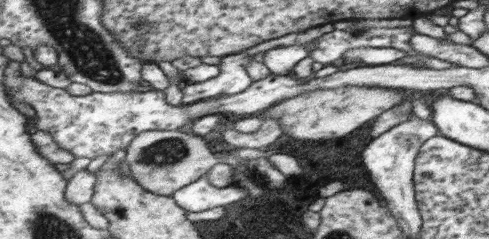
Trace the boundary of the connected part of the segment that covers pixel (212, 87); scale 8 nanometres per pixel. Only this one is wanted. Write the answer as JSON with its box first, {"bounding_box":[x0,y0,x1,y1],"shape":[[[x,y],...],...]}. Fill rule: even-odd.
{"bounding_box":[182,52,253,105],"shape":[[[247,52],[221,57],[220,73],[205,82],[190,83],[182,89],[182,104],[188,105],[216,96],[231,96],[243,92],[251,83],[246,66],[253,60]]]}

